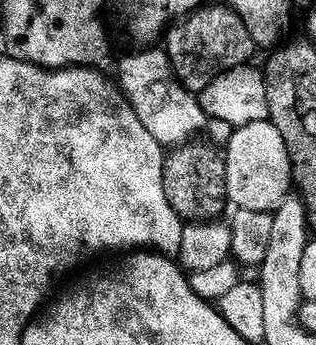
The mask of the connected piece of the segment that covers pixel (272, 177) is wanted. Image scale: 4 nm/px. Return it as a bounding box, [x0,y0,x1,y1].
[223,119,291,213]

